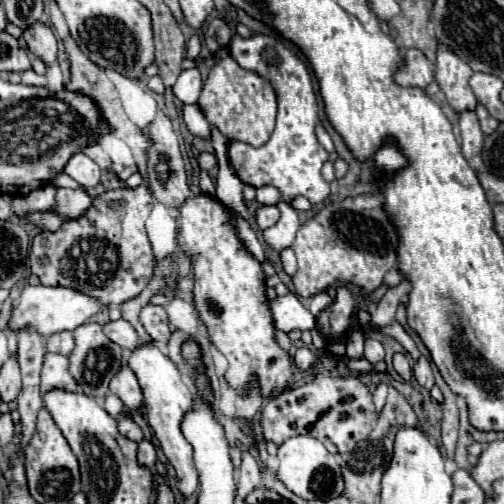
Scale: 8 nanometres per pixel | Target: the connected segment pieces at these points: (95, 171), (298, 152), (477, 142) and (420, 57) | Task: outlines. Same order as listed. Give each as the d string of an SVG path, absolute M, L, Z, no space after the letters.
M81 151L75 153L73 159L67 161L67 165L63 167L63 171L69 177L73 177L85 189L93 189L99 183L99 177L101 177L101 169L97 167L97 163L93 163L93 159L89 159Z
M235 35L227 49L243 69L255 71L273 83L279 103L277 125L265 145L251 147L241 141L229 143L229 161L235 169L235 175L243 183L253 187L277 187L283 193L285 201L291 201L295 195L305 195L311 203L321 203L329 195L329 183L321 177L321 167L327 161L329 153L321 147L315 135L319 117L307 67L295 53L285 49L279 41L275 41L275 37L269 35L253 35L249 39Z
M463 111L459 115L459 127L461 127L461 149L465 159L471 159L473 155L481 153L483 147L483 131L479 127L479 119L473 111Z
M407 49L403 57L405 63L395 73L395 83L403 87L427 87L433 79L433 61L429 61L419 49Z

